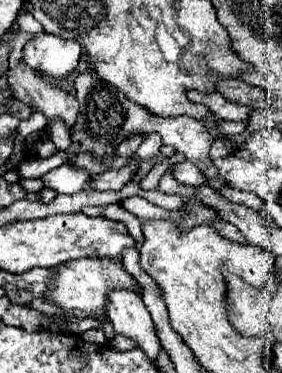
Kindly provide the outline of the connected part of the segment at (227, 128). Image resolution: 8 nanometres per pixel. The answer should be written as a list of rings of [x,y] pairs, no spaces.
[[[219,119],[219,131],[223,133],[223,135],[231,136],[235,135],[235,133],[241,133],[241,131],[245,131],[245,123],[235,123],[235,121],[223,121],[223,119]]]

